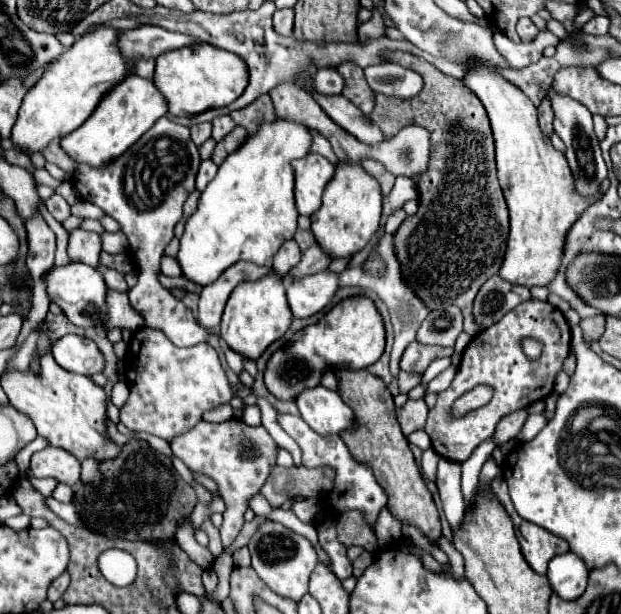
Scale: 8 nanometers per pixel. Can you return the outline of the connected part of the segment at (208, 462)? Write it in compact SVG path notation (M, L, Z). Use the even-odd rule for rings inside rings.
M229 419L225 423L205 423L199 421L193 429L183 435L177 435L171 441L171 451L191 469L207 473L217 485L219 493L225 499L225 521L221 525L221 543L229 547L243 527L243 513L247 511L247 499L251 499L263 483L267 481L271 469L277 463L279 445L265 431L265 427L251 427L239 419ZM229 529L229 531L225 531Z

